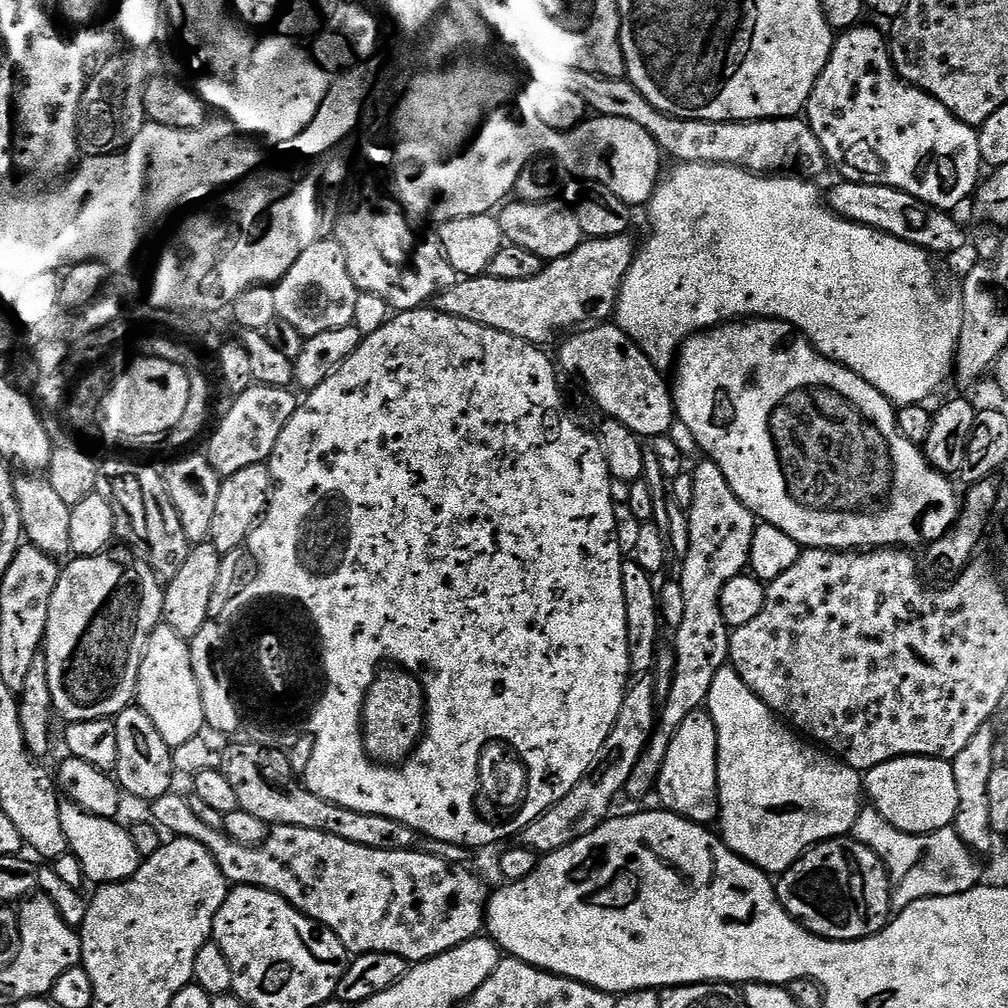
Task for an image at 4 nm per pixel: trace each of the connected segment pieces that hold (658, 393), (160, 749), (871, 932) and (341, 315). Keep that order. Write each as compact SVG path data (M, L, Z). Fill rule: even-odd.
M605 322L573 331L565 340L568 341L560 348L559 367L584 380L593 402L607 419L622 422L622 426L641 438L671 433L678 420L673 389L669 381L664 381L665 373L621 328Z
M139 706L123 708L114 718L118 730L118 762L114 769L114 779L125 793L128 792L136 800L151 802L162 798L162 794L173 791L172 749L158 734L154 722L150 722L150 714L146 714Z
M855 838L824 840L815 848L809 848L786 871L779 873L775 885L781 906L802 924L807 932L827 940L861 940L867 936L876 936L882 929L887 928L894 912L893 886L886 866L878 858L878 854L874 854L874 850L870 850Z
M321 238L314 242L305 252L298 257L298 262L290 266L290 270L276 281L272 288L274 302L278 305L278 317L290 322L298 334L305 338L314 334L326 334L326 330L342 330L342 326L350 326L354 318L354 310L358 306L361 291L357 288L354 278L350 278L350 270L346 266L346 250L335 238Z

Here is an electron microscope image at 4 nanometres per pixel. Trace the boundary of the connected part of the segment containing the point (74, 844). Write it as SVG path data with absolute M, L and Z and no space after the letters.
M71 802L61 803L60 809L62 810L62 831L66 834L69 853L80 859L80 868L93 880L93 885L117 884L130 879L140 869L142 857L138 854L138 849L134 846L134 838L127 827L123 828L116 820L98 818Z

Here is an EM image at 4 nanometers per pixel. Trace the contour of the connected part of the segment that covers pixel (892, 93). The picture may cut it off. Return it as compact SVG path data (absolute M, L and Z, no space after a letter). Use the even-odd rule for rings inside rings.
M857 26L841 31L835 37L832 45L832 56L826 62L826 66L822 70L822 74L818 78L818 82L814 86L814 90L810 94L806 105L806 119L808 125L814 130L814 134L818 138L818 142L822 142L822 150L828 156L828 161L833 169L837 168L839 174L845 180L857 180L858 182L866 182L867 184L881 184L882 186L894 186L898 190L902 190L906 194L914 194L914 198L918 198L922 202L926 202L930 206L940 208L943 212L952 212L963 202L964 199L971 197L977 191L978 185L981 183L980 168L982 169L982 161L980 158L980 137L977 129L971 128L969 124L964 124L958 118L954 118L954 114L950 114L950 110L946 110L946 106L942 106L942 102L938 102L930 94L926 94L922 90L915 88L913 84L908 84L896 72L896 67L892 65L892 49L889 41L876 28L864 28L865 26Z

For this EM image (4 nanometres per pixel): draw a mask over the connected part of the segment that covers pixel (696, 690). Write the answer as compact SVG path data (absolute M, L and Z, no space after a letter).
M707 458L700 462L690 472L694 486L694 502L687 509L690 546L682 558L684 569L678 576L682 598L686 598L686 611L682 613L682 622L674 629L676 674L666 694L665 700L668 701L665 704L663 701L659 711L656 731L652 733L638 766L634 766L634 774L630 774L626 796L632 800L644 800L648 795L653 795L662 762L666 762L666 754L678 726L682 726L690 714L701 711L707 705L714 674L729 663L728 651L732 638L728 623L722 616L720 599L726 582L749 567L750 548L758 523L757 517L741 502L738 494L734 494L730 482L726 482L726 474L718 470L715 462Z

